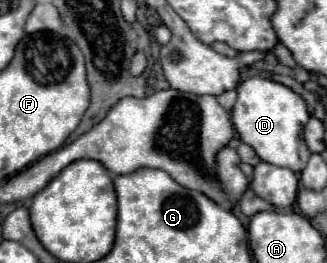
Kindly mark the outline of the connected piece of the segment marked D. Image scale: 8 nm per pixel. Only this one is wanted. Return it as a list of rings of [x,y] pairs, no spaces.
[[[251,76],[237,86],[237,102],[231,110],[233,126],[239,132],[239,138],[249,144],[263,162],[301,172],[311,156],[307,146],[303,146],[303,122],[309,118],[307,102],[279,82]]]

